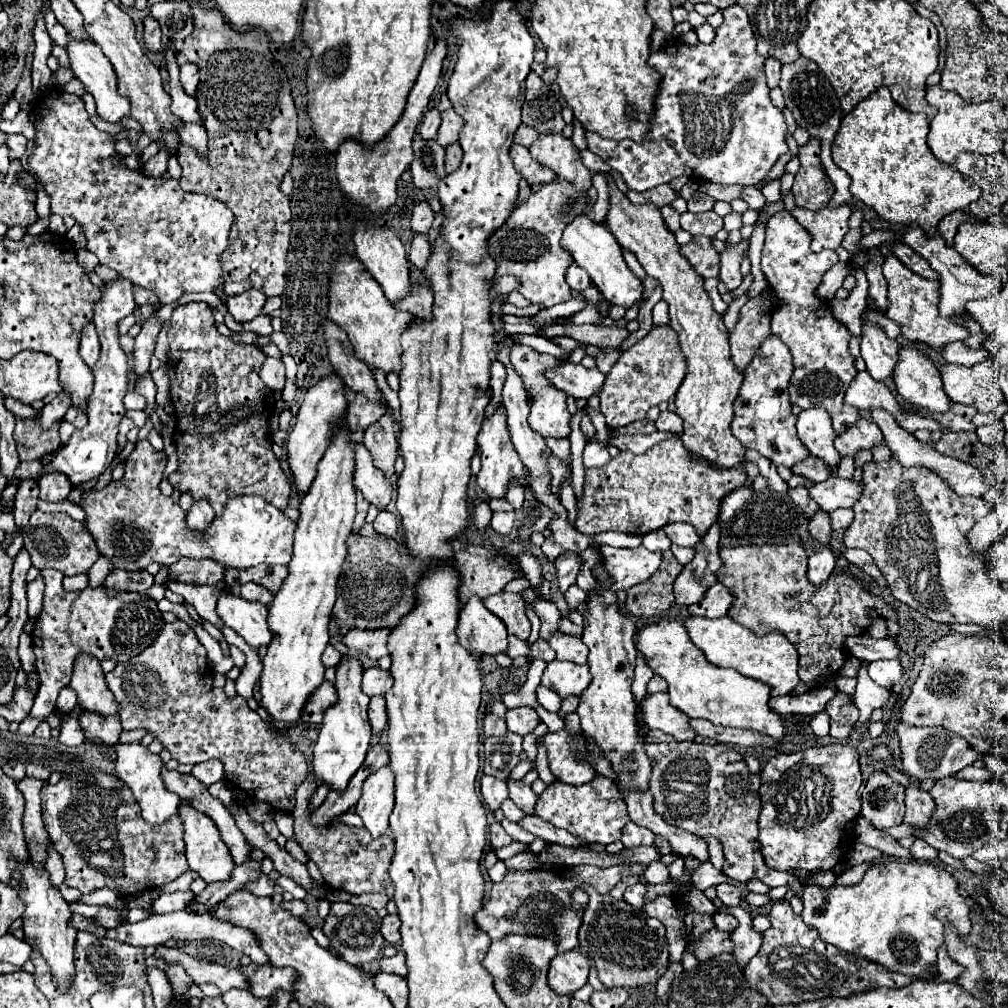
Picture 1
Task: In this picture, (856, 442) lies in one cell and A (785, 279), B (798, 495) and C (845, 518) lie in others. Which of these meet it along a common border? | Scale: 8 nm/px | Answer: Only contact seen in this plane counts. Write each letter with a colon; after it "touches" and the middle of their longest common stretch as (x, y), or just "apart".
A: touches (847, 427)
B: apart
C: apart

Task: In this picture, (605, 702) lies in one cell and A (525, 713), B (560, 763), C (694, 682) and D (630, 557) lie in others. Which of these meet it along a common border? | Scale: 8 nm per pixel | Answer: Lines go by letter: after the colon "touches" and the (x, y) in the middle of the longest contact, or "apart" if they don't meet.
A: apart
B: touches (579, 724)
C: touches (634, 644)
D: touches (607, 574)

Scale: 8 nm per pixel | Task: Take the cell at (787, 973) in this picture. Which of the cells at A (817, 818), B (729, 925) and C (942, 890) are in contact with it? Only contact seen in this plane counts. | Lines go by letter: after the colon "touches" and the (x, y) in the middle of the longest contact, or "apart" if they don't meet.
A: apart
B: apart
C: touches (852, 953)

